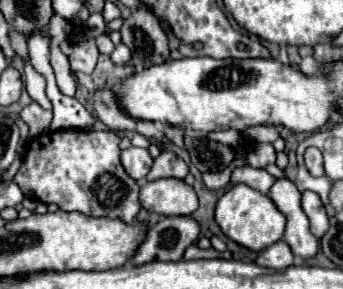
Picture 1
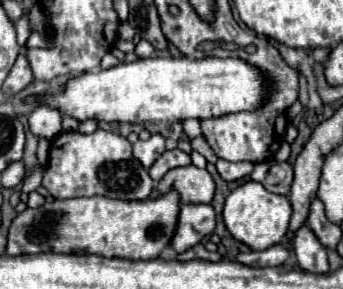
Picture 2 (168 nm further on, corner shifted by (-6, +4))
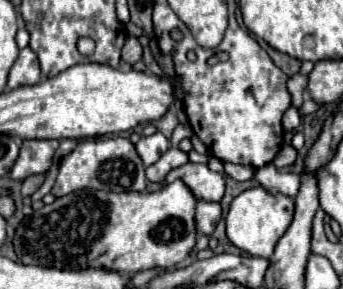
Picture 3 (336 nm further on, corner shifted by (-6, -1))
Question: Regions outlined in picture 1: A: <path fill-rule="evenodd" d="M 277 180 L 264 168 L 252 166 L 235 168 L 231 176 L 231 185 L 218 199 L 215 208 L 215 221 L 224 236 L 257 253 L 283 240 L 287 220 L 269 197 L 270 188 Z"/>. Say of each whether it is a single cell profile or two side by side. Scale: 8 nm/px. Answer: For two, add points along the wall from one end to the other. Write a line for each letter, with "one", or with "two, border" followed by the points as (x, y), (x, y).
A: two, border (231, 185), (241, 182), (264, 194), (268, 194)

